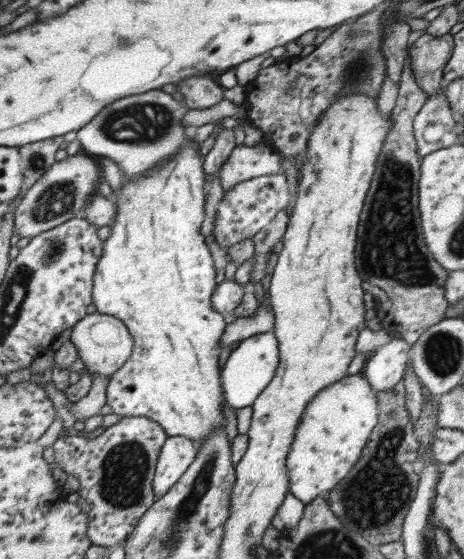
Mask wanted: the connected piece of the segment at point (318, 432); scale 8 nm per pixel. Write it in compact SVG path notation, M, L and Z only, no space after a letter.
M347 374L338 382L323 388L300 417L295 439L292 441L287 454L286 463L290 494L306 504L310 503L311 500L320 498L320 496L325 496L328 491L334 489L346 474L350 474L350 468L356 464L356 460L364 452L372 431L379 423L379 412L378 396L368 384L364 375Z

